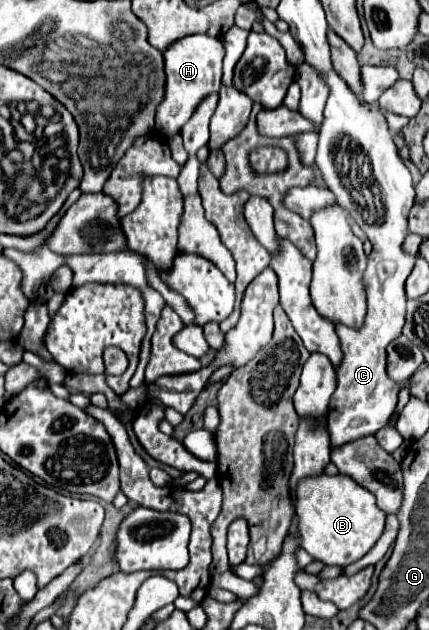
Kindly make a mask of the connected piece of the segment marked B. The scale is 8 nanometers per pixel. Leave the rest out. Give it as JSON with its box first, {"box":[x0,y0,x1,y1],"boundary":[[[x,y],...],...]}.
{"box":[297,475,387,567],"boundary":[[[319,475],[297,485],[297,515],[301,547],[325,565],[345,567],[359,561],[383,535],[387,513],[377,509],[373,493],[345,475]]]}

